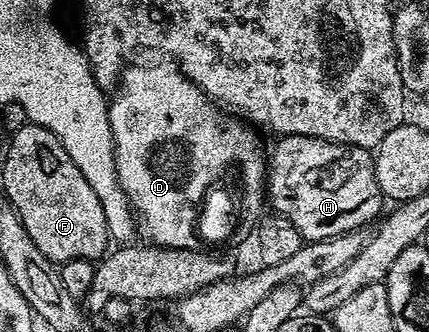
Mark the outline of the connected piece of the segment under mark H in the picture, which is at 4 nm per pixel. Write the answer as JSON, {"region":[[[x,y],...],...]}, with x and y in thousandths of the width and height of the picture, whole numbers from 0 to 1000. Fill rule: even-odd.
{"region":[[[688,404],[650,413],[641,428],[648,431],[629,464],[618,593],[636,642],[669,657],[713,729],[844,693],[893,642],[895,599],[876,542],[865,455]]]}

